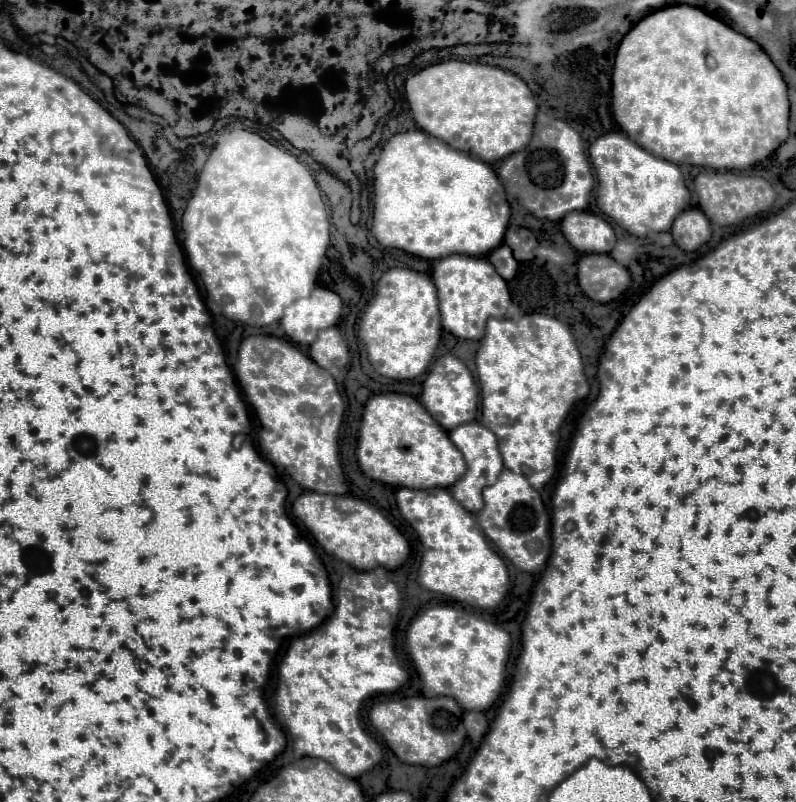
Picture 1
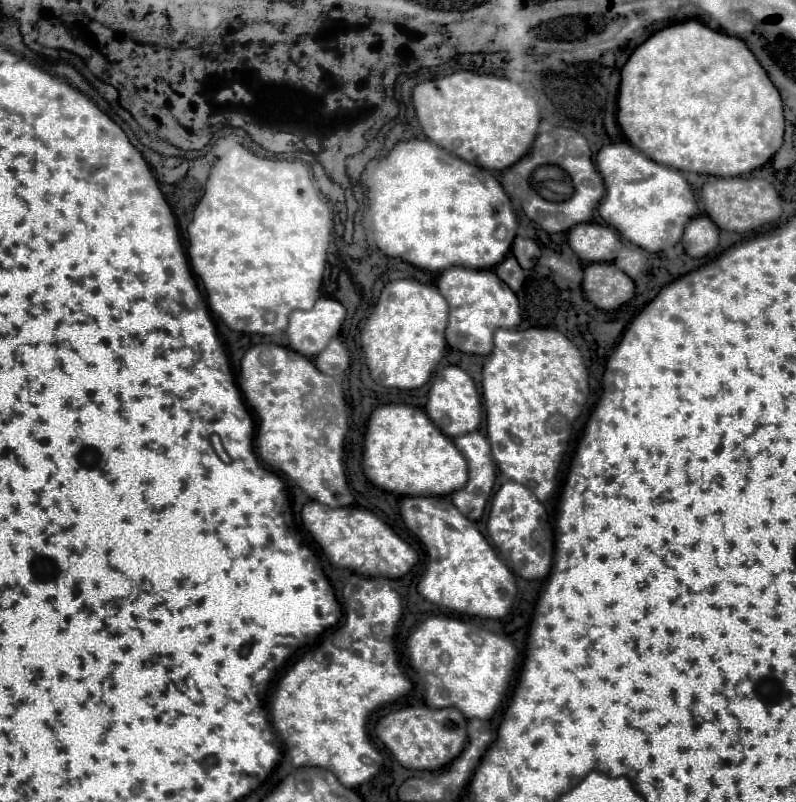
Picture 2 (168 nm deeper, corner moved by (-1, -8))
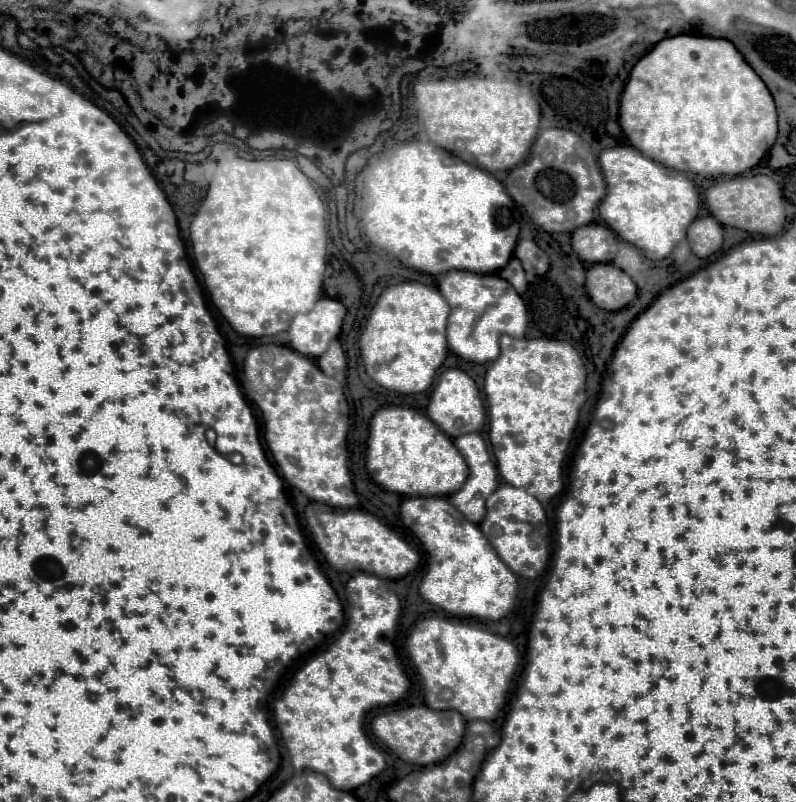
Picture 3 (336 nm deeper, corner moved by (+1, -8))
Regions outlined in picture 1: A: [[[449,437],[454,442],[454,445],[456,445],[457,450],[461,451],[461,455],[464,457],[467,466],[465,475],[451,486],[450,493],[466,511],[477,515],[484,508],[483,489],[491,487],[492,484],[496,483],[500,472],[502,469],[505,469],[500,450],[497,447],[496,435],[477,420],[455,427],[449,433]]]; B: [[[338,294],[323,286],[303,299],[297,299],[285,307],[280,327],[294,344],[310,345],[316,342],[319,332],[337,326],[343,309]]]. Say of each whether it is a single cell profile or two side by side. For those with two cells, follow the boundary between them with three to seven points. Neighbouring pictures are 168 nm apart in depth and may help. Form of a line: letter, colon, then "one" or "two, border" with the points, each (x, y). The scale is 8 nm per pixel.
A: one
B: one

